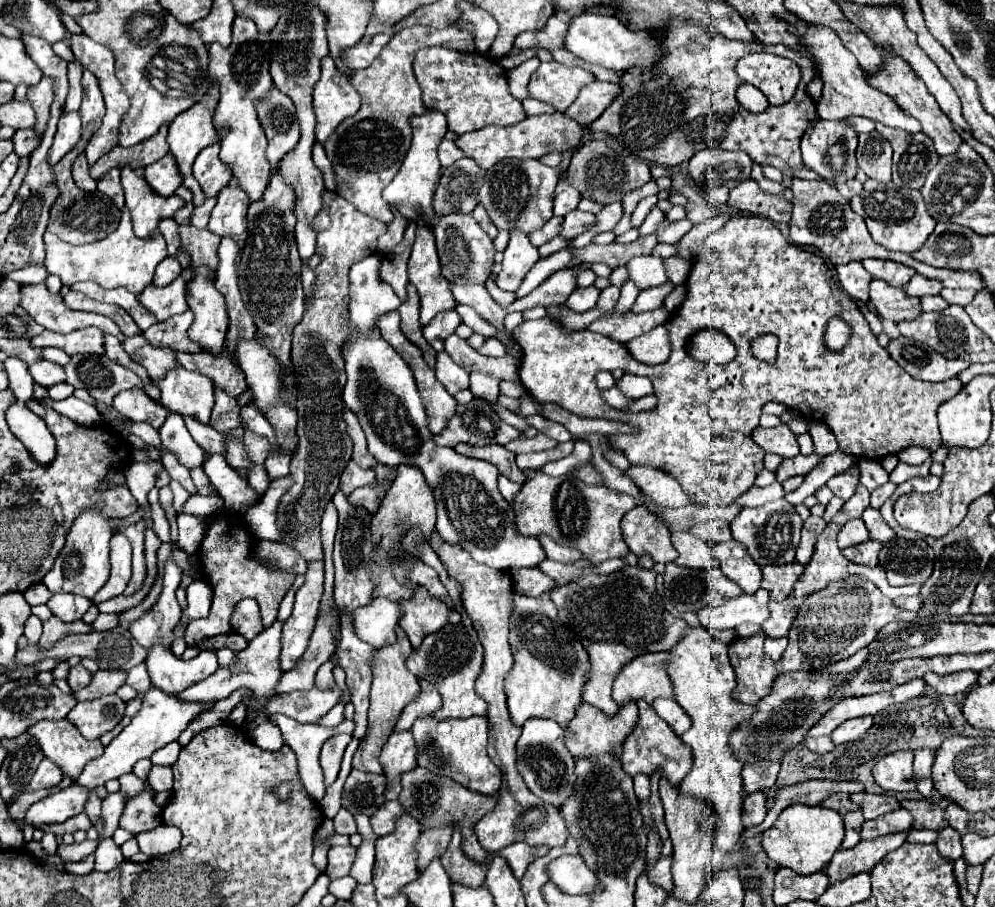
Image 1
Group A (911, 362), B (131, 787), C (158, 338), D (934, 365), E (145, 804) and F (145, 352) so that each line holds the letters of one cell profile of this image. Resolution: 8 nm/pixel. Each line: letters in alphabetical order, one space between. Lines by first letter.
A D
B
C
E
F

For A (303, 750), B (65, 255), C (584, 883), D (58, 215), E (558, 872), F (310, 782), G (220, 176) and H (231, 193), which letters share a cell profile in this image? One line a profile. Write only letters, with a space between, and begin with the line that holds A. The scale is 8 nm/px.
A F
B
C E
D
G
H

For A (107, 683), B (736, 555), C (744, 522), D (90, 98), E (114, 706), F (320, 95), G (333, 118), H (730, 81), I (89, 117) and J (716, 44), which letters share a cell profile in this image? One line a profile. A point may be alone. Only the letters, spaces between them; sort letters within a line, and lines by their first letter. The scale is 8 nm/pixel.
A
B
C
D I
E
F G
H J

